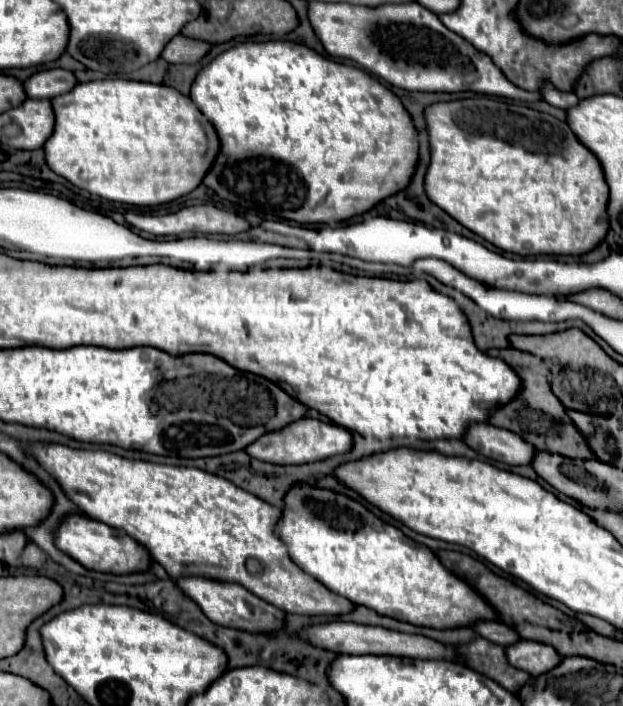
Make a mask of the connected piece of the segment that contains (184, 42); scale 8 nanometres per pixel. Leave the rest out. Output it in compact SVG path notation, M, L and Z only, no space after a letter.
M174 36L162 50L162 60L170 64L194 64L198 62L206 52L210 44L202 40L192 40L186 36Z

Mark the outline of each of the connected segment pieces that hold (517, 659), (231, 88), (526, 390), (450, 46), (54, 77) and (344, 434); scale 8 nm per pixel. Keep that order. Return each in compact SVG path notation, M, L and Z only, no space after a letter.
M518 640L506 646L506 658L514 668L526 670L532 676L554 668L562 660L562 656L558 656L552 646L534 640Z
M284 40L240 42L240 44L232 46L230 50L224 50L222 54L218 54L212 62L208 62L196 74L196 78L190 86L190 98L198 106L198 110L210 120L210 124L216 128L216 134L220 140L218 156L216 156L214 164L210 166L210 170L206 172L206 176L202 178L202 184L208 186L212 192L216 192L222 200L232 202L234 206L258 208L262 216L276 216L276 218L284 218L284 220L298 222L298 224L316 224L316 222L338 224L342 220L348 220L352 216L358 216L358 214L370 210L376 202L406 188L408 180L414 172L416 160L418 160L416 128L414 128L408 112L400 104L398 96L394 96L388 88L384 88L378 80L374 80L366 72L362 72L354 66L348 66L348 64L326 60L324 56L320 56L318 52L314 52L312 48L308 48L304 44L284 42Z
M504 348L504 350L488 350L486 354L504 360L508 366L514 368L514 372L522 378L522 392L518 394L518 398L514 398L512 402L508 402L506 406L498 408L492 416L490 416L490 424L506 428L518 436L522 436L526 442L530 442L532 446L536 446L538 450L546 450L550 454L562 454L566 458L586 458L586 460L596 460L594 452L590 450L590 446L586 446L586 438L582 438L582 434L578 434L578 428L574 426L574 422L570 422L566 408L562 406L562 402L558 402L558 398L552 394L550 384L548 384L548 374L550 368L546 366L546 362L542 362L542 358L534 356L534 354L526 354L520 352L516 348Z
M308 2L308 20L322 42L324 50L334 58L352 60L370 74L386 80L392 86L404 90L420 90L420 92L480 92L488 96L504 96L522 102L540 100L538 92L528 92L504 78L504 74L492 64L492 60L478 52L470 42L448 30L434 12L426 10L418 2L402 2L402 4L380 4L376 8L358 6L348 2Z
M62 68L42 70L32 74L22 82L26 98L54 98L70 90L70 86L76 86L76 78L72 72Z
M304 418L300 422L292 422L290 426L274 432L274 434L264 434L258 438L258 442L250 444L246 452L262 462L272 462L272 464L310 464L318 460L326 460L338 454L346 454L354 448L354 436L350 430L328 424L322 420L314 418Z

